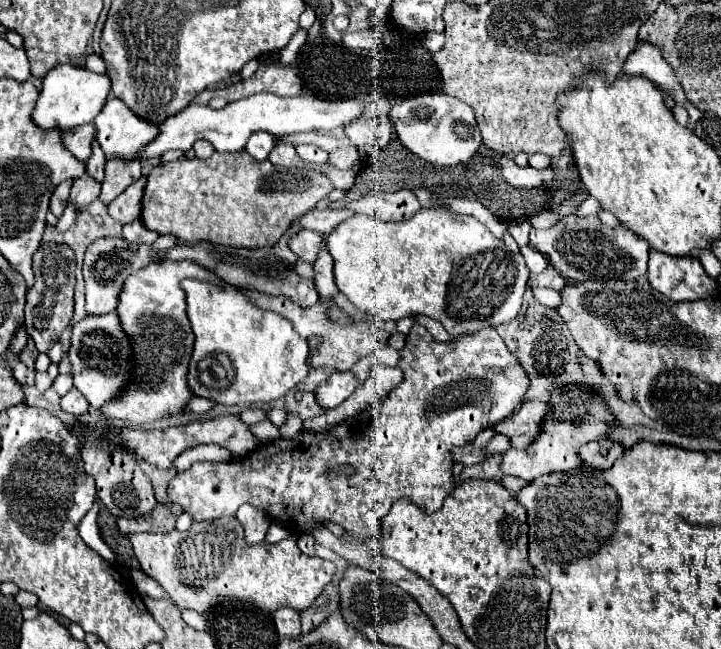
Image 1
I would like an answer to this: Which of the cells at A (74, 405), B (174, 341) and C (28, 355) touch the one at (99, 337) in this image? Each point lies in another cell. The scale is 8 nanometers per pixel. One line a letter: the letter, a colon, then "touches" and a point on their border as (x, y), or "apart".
A: touches (82, 394)
B: touches (130, 358)
C: apart

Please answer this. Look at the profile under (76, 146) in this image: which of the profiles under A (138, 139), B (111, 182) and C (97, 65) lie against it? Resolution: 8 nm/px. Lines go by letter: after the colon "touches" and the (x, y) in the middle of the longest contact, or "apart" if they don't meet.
A: touches (95, 131)
B: apart
C: apart

